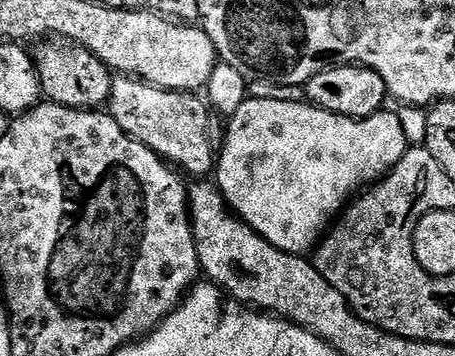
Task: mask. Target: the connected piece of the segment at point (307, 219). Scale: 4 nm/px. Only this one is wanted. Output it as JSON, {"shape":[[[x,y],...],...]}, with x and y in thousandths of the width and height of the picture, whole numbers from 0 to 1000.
{"shape":[[[541,275],[538,289],[525,295],[525,306],[501,337],[499,365],[492,371],[492,413],[481,427],[481,444],[473,458],[475,522],[488,548],[495,551],[497,570],[519,601],[530,607],[534,624],[552,632],[560,654],[569,654],[593,683],[604,688],[615,705],[629,705],[642,716],[668,719],[695,697],[701,674],[716,657],[719,640],[747,607],[758,590],[771,553],[782,551],[796,531],[840,503],[853,492],[855,478],[888,441],[890,427],[899,421],[901,404],[886,374],[879,320],[855,315],[855,306],[840,306],[826,323],[804,334],[774,334],[754,329],[736,317],[719,317],[710,306],[690,301],[677,284],[651,289],[648,284],[596,284],[593,278],[549,278]]]}

